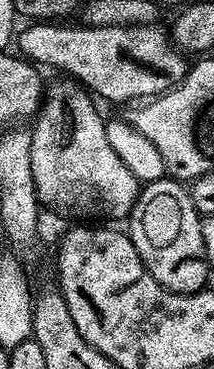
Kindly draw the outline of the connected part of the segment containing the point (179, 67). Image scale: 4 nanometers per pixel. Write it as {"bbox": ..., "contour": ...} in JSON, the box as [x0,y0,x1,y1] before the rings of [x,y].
{"bbox":[16,22,188,102],"contour":[[[39,22],[27,25],[27,30],[19,29],[16,34],[17,53],[39,67],[51,66],[59,70],[59,75],[81,84],[91,95],[107,98],[110,102],[130,102],[149,100],[170,90],[183,78],[188,62],[175,50],[170,35],[161,25],[149,26],[84,26],[81,24],[51,24]]]}

